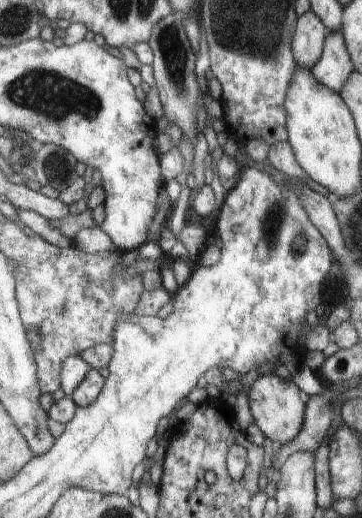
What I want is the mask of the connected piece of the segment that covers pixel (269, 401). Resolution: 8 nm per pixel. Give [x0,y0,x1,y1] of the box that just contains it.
[248,371,309,444]

